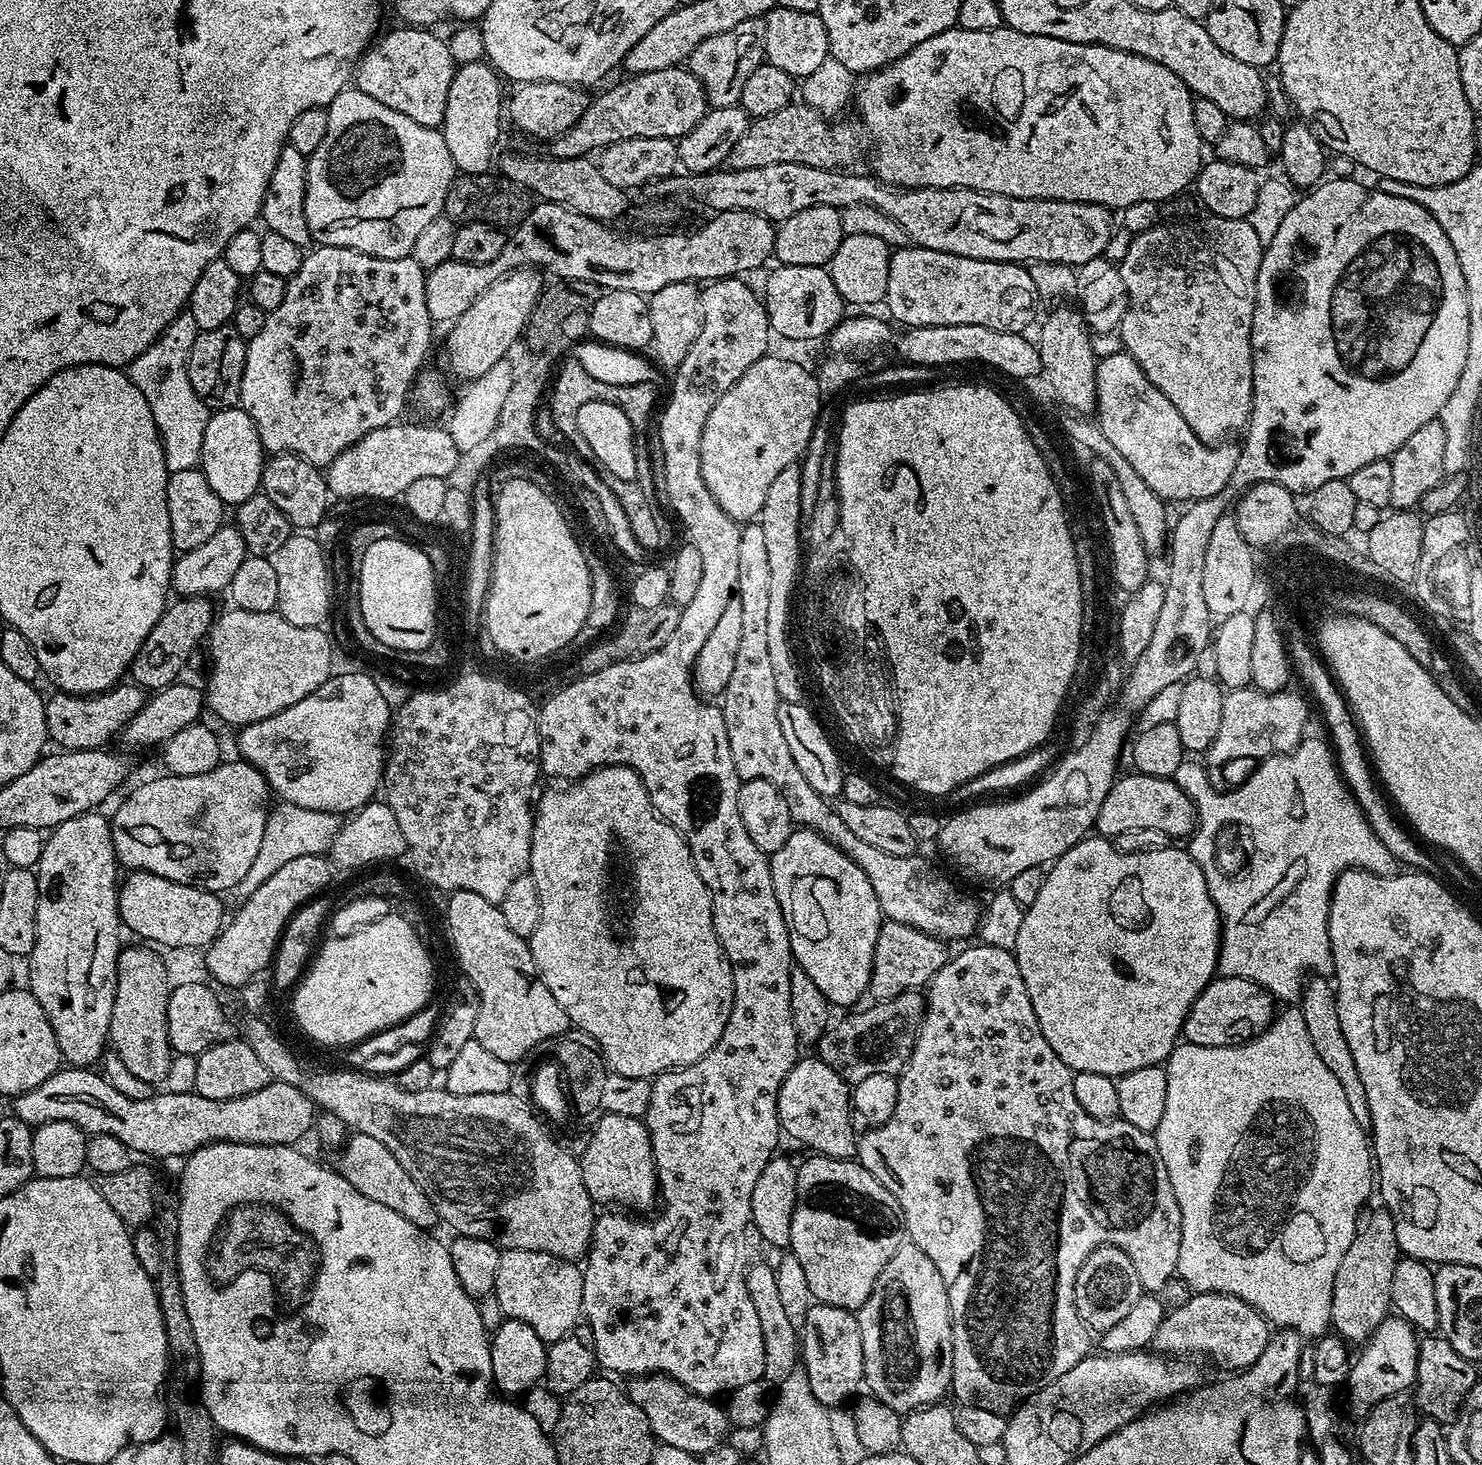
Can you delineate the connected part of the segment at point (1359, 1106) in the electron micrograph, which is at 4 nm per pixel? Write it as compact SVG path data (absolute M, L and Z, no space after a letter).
M1313 975L1305 983L1298 1007L1302 1018L1306 1018L1306 1034L1310 1034L1310 1042L1314 1042L1314 1054L1318 1054L1318 1058L1322 1058L1322 1062L1326 1062L1326 1066L1334 1073L1334 1078L1338 1078L1338 1083L1346 1093L1346 1103L1350 1105L1354 1118L1358 1118L1358 1126L1365 1130L1371 1129L1370 1102L1366 1102L1366 1089L1363 1088L1362 1078L1358 1075L1358 1065L1354 1062L1354 1054L1350 1054L1346 1034L1342 1034L1342 1022L1338 1022L1336 1009L1336 994L1327 975Z

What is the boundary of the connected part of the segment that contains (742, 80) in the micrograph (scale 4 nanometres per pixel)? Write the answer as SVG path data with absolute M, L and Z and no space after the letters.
M758 19L738 22L738 26L734 26L734 30L726 30L722 34L706 38L702 42L698 42L698 46L694 46L694 50L687 58L686 67L694 74L694 78L698 78L703 84L704 92L708 95L708 103L712 108L731 108L739 105L742 86L746 86L746 78L750 78L750 74L754 74L754 70L758 70L758 66L765 63L765 42L766 26L763 19Z

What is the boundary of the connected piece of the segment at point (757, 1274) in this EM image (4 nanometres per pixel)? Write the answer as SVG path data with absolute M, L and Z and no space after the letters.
M751 1263L745 1273L747 1289L750 1293L754 1310L758 1313L758 1322L762 1329L764 1357L767 1359L764 1372L754 1383L747 1383L734 1393L729 1395L726 1411L729 1423L738 1428L761 1427L771 1408L771 1402L779 1388L798 1367L800 1360L800 1334L791 1325L776 1283L775 1267L773 1265Z

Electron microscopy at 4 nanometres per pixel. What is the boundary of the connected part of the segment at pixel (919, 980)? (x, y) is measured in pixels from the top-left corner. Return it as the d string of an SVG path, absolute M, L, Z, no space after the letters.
M885 919L880 925L880 933L874 946L872 977L868 983L867 995L879 1002L903 992L923 989L950 959L948 948L949 945L936 936L914 930L914 926L906 926L902 922Z

